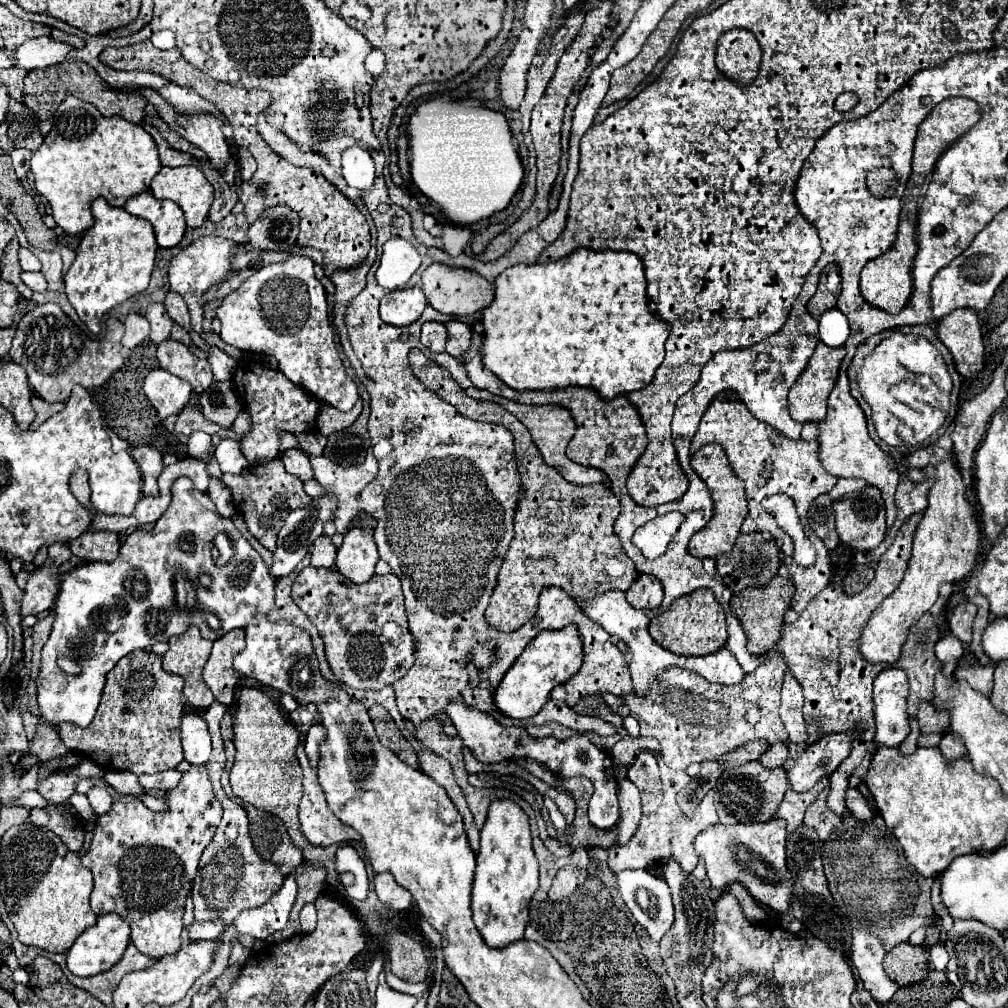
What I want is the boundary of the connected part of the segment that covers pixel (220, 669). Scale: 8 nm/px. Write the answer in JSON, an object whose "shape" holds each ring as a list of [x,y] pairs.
{"shape":[[[230,630],[214,642],[212,654],[204,666],[204,682],[208,684],[214,700],[230,706],[234,700],[234,688],[240,674],[234,670],[234,656],[244,650],[244,630]]]}

